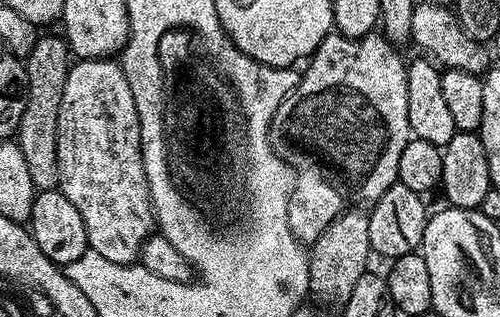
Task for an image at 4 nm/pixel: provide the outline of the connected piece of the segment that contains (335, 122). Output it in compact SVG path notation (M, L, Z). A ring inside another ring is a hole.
M332 32L321 40L319 49L306 63L299 83L277 108L271 121L269 141L274 153L282 156L295 175L295 187L289 200L289 228L297 241L314 244L317 236L352 205L351 197L373 204L399 177L401 152L413 135L409 128L407 95L408 63L382 33L372 32L364 38L346 38Z

